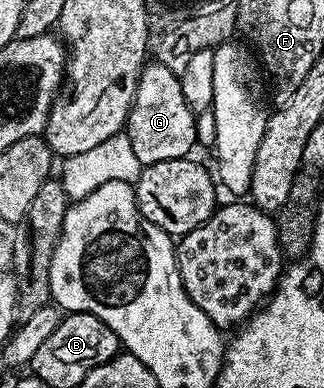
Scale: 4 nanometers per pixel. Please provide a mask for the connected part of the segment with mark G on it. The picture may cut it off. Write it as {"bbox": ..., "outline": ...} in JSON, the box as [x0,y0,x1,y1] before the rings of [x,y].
{"bbox":[125,61,197,167],"outline":[[[158,61],[148,62],[139,74],[125,124],[125,133],[129,137],[129,145],[133,145],[137,161],[148,167],[161,161],[188,158],[192,154],[191,146],[195,147],[197,143],[195,117],[196,112],[185,101],[185,93],[181,93],[179,76]]]}

